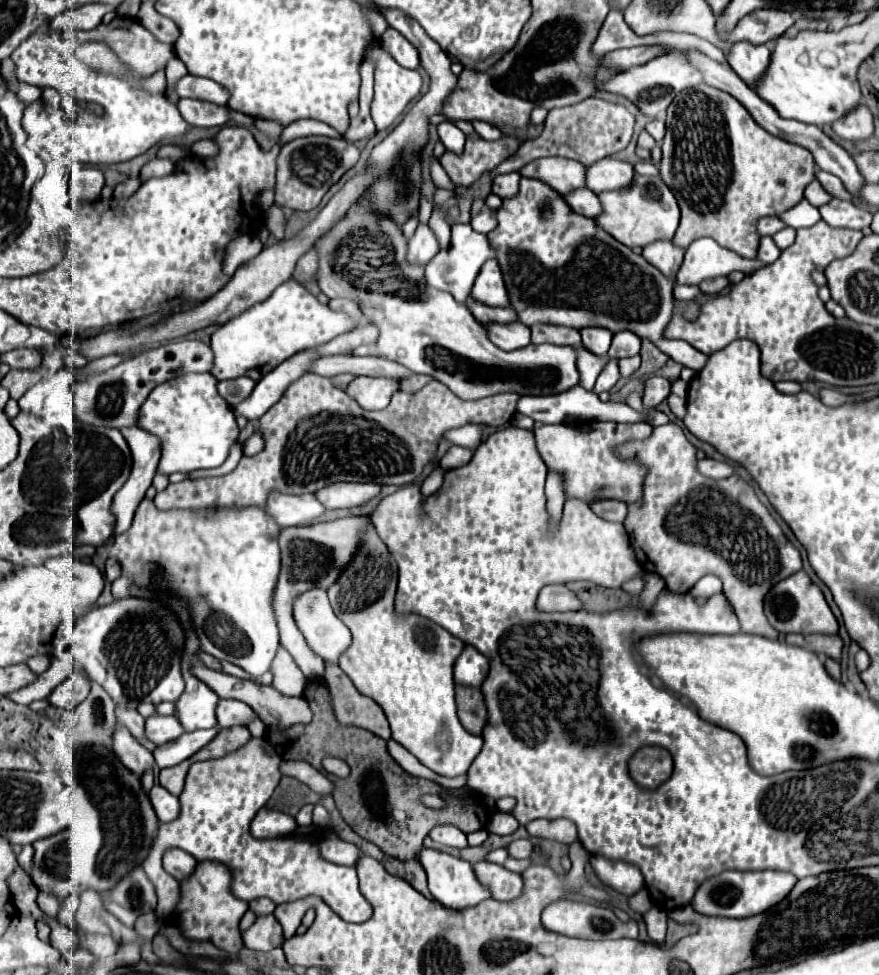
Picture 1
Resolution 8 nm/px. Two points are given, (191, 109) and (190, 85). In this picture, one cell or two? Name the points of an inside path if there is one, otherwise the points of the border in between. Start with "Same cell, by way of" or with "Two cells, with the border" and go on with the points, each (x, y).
Two cells, with the border (180, 98), (194, 98), (197, 100), (206, 100), (207, 102), (218, 104), (219, 106), (228, 106)

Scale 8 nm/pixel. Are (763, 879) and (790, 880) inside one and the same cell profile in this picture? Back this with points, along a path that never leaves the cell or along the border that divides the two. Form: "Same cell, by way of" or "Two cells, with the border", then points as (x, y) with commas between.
Same cell, by way of (777, 880)

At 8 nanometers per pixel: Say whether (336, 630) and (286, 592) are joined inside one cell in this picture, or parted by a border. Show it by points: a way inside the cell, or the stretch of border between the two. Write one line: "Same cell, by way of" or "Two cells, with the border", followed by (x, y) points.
Two cells, with the border (304, 640), (304, 636), (300, 633), (299, 628), (295, 624), (295, 619), (292, 617), (293, 602), (299, 594), (310, 590), (310, 587), (326, 589)

